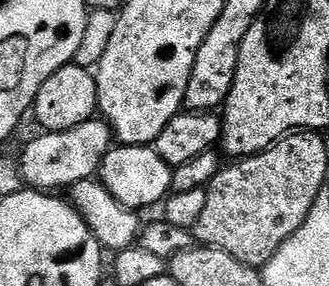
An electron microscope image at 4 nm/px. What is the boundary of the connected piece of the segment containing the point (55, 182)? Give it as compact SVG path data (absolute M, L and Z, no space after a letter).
M91 120L89 122L85 122L84 124L80 124L76 128L72 128L71 130L65 130L64 132L42 132L39 133L39 135L39 138L32 139L31 142L23 148L22 158L20 157L20 169L23 183L25 183L27 187L41 190L43 192L58 192L61 191L58 190L61 186L63 186L63 188L69 188L74 186L75 183L80 180L84 180L85 178L94 178L95 175L99 173L104 156L112 149L112 131L109 124L107 124L104 120Z

